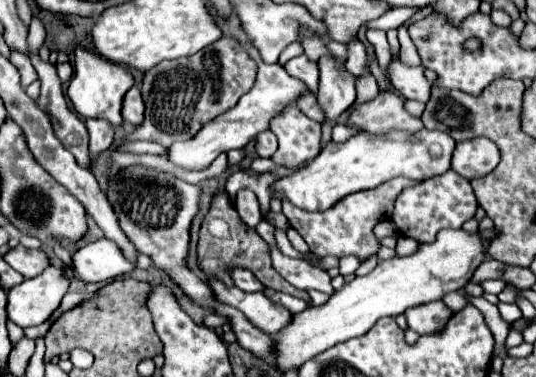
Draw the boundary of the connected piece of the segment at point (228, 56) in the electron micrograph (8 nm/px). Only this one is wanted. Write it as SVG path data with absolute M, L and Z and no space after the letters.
M221 37L191 57L163 61L151 67L151 71L145 71L141 85L145 121L125 139L155 141L163 147L169 147L175 141L191 139L205 123L235 107L239 97L253 87L255 75L257 63L247 55L235 37Z

